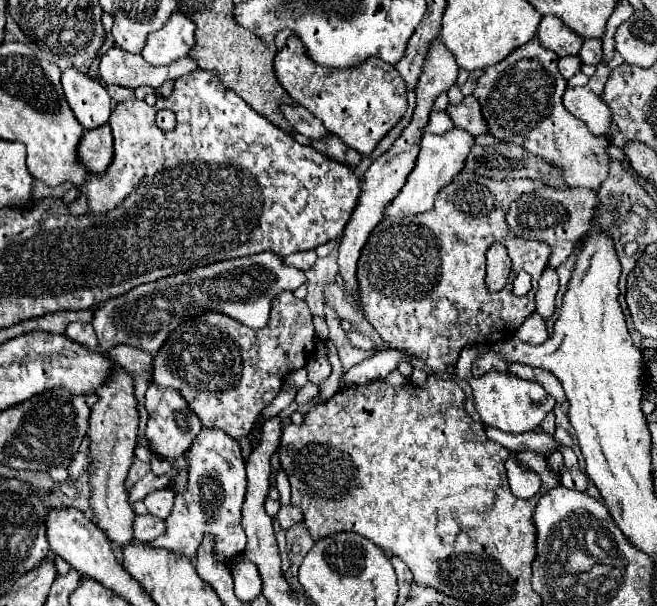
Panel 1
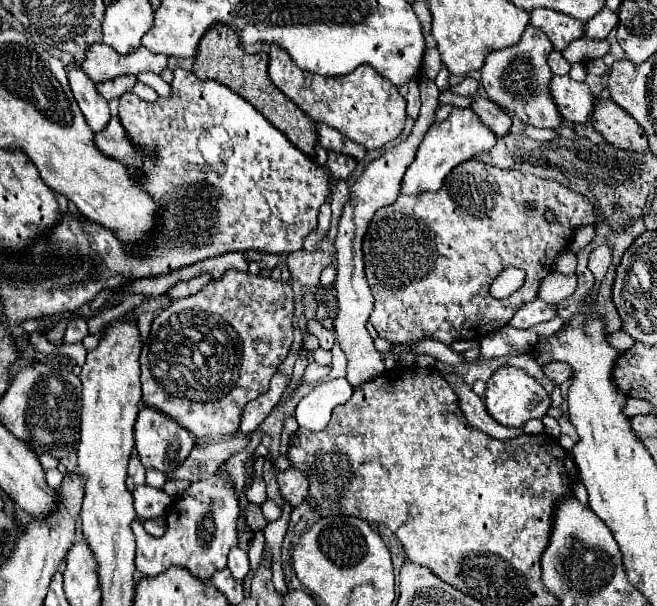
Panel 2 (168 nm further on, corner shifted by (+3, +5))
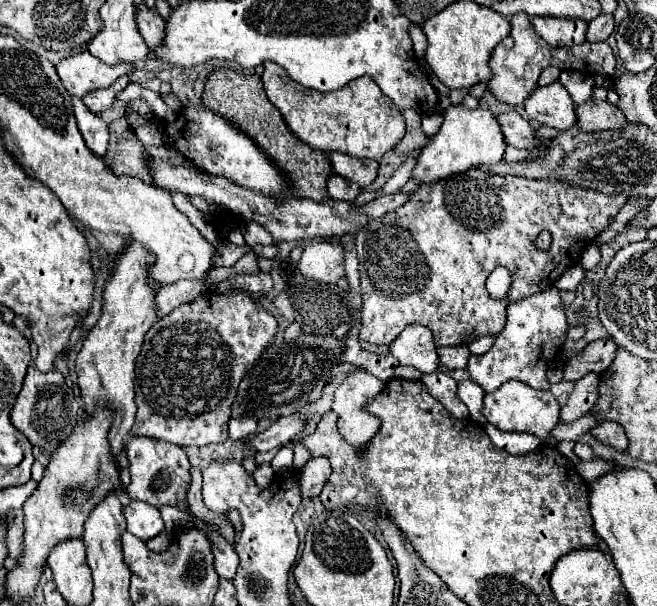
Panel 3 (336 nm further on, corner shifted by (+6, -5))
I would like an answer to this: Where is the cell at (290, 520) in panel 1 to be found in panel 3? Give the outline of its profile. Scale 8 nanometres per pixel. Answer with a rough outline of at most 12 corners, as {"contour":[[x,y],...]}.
{"contour":[[312,458],[296,472],[302,498],[320,494],[330,476],[324,458]]}

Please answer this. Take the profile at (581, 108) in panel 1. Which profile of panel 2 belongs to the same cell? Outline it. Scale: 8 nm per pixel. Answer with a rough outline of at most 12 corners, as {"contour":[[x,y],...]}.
{"contour":[[553,76],[547,88],[563,120],[585,124],[595,98],[585,82]]}

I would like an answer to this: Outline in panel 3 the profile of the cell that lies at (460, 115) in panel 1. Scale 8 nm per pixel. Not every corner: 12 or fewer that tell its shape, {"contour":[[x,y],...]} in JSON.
{"contour":[[518,112],[496,116],[506,144],[534,148],[534,130]]}

